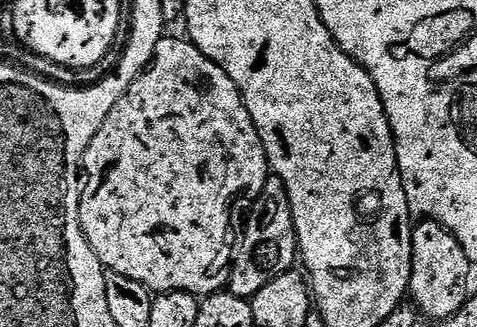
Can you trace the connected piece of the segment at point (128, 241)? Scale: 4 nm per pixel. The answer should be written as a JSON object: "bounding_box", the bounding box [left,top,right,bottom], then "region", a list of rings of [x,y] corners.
{"bounding_box":[81,34,269,298],"region":[[[167,34],[161,42],[157,42],[151,65],[131,83],[117,106],[113,106],[109,118],[105,118],[101,130],[97,130],[93,142],[87,147],[87,153],[83,156],[85,183],[81,198],[81,230],[108,273],[116,272],[125,278],[133,278],[133,282],[141,282],[155,294],[188,292],[206,298],[215,292],[224,291],[231,279],[231,270],[228,267],[229,248],[227,252],[227,239],[231,236],[231,207],[246,192],[251,198],[259,197],[269,179],[269,165],[263,143],[257,134],[257,126],[253,126],[253,118],[229,74],[225,74],[221,66],[205,58],[205,54],[201,54],[199,47],[192,44],[190,39],[182,39],[174,40],[171,34]]]}

